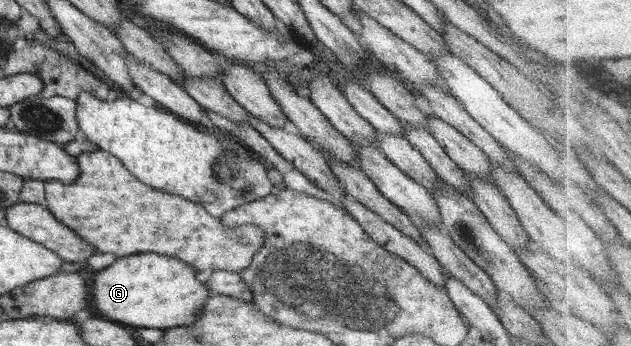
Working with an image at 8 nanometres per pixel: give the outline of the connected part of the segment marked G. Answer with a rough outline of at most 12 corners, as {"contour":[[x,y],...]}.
{"contour":[[151,252],[93,276],[103,318],[138,328],[199,320],[211,291]]}

